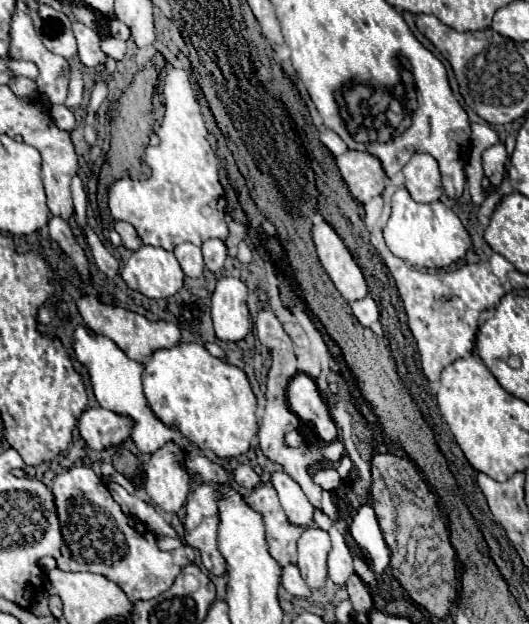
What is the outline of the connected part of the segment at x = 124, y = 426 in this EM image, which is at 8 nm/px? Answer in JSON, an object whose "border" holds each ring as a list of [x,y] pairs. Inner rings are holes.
{"border":[[[103,407],[87,409],[79,419],[79,433],[85,439],[87,447],[93,451],[121,445],[125,439],[129,439],[131,429],[133,419]]]}

